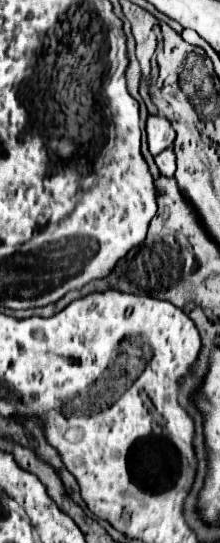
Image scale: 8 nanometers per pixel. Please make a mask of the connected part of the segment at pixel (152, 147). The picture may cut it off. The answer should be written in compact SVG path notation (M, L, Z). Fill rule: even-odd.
M149 116L149 120L147 120L149 152L155 156L155 154L171 148L173 140L175 140L175 130L171 128L169 120L165 116Z

